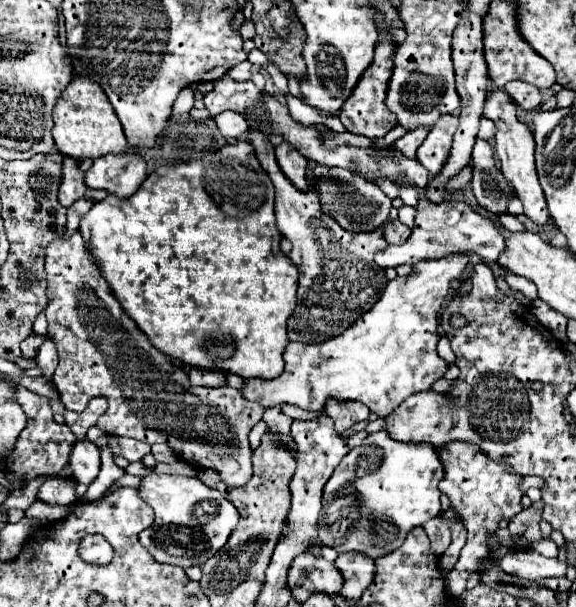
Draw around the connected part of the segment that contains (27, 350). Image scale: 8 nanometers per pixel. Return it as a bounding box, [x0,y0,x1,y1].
[22,333,44,359]

